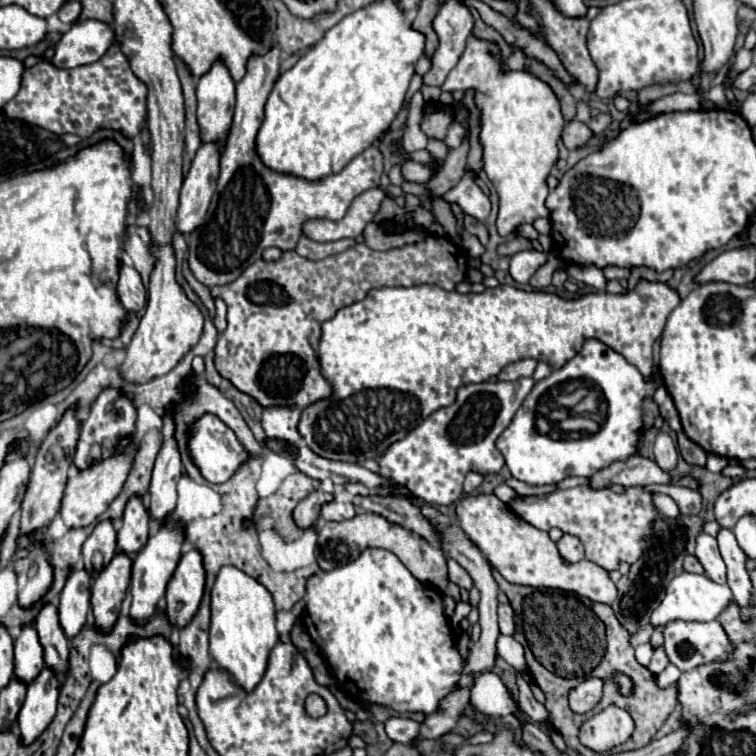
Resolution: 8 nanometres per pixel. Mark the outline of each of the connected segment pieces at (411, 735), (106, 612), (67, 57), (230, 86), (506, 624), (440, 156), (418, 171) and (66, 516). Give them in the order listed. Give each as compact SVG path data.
M393 716L385 722L385 732L393 742L401 742L401 744L409 744L419 736L419 728L421 724L411 720L411 718L401 718L401 716Z
M117 554L105 570L95 576L91 588L91 608L95 618L95 628L101 634L109 634L117 622L121 602L125 598L131 578L131 558L127 554Z
M81 20L71 26L59 40L53 64L59 68L73 68L97 62L115 42L115 32L101 20Z
M215 60L211 68L197 78L197 100L197 122L207 132L201 140L215 140L223 146L235 108L235 80L223 60Z
M499 604L499 628L501 628L501 634L505 636L511 636L515 632L513 608L509 604Z
M429 138L429 148L427 148L439 162L443 162L445 160L445 156L447 156L447 152L449 152L449 148L445 146L445 142L443 140L437 140L437 138Z
M403 164L403 176L405 176L405 180L425 182L433 176L433 170L429 166L421 166L421 164Z
M125 438L125 440L121 440L119 450L117 450L117 454L113 458L109 458L105 462L95 462L87 470L81 470L75 478L67 480L59 514L61 514L61 518L63 518L63 522L65 522L65 526L69 530L93 524L97 520L97 516L107 510L109 502L121 492L121 486L123 486L123 482L125 482L125 478L129 474L131 464L133 464L135 448L137 446L133 444L133 440Z

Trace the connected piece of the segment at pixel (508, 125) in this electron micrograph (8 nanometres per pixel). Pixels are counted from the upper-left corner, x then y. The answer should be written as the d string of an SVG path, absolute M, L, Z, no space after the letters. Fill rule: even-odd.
M471 34L465 52L449 72L441 90L475 92L475 104L481 112L479 142L483 148L483 170L499 194L499 234L507 236L515 232L517 224L549 216L549 210L545 208L545 180L559 158L557 144L565 124L559 100L551 86L529 70L503 70L499 44Z

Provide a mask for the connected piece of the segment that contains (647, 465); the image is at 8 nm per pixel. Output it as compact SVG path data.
M637 454L629 458L629 462L615 462L613 466L599 470L589 480L589 486L593 490L601 490L613 484L621 484L629 488L629 486L645 486L645 484L669 484L669 482L671 478L667 472L663 472L653 460L647 460Z

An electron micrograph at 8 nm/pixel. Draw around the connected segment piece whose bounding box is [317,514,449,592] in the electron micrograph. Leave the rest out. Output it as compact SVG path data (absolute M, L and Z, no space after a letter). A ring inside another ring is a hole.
M357 514L351 520L343 522L327 522L319 530L319 540L317 540L317 564L321 570L333 570L339 566L345 566L353 560L359 558L359 554L365 548L383 548L393 552L407 568L409 572L427 586L437 588L439 592L445 592L449 580L447 580L447 560L441 554L441 548L433 548L427 544L423 538L413 536L409 530L387 522L379 514Z

